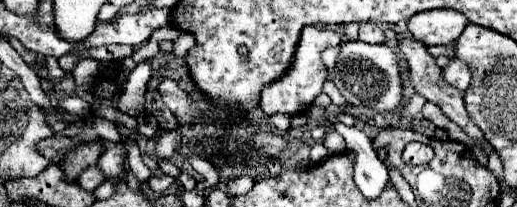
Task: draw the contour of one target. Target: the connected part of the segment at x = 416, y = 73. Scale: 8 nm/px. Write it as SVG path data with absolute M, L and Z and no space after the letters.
M402 39L400 45L398 45L398 49L400 49L402 57L404 57L406 63L408 63L408 75L410 75L410 81L412 81L412 87L416 89L416 93L420 93L420 95L426 97L428 101L436 103L436 105L442 109L442 113L444 113L446 117L450 117L454 123L458 123L470 137L474 137L474 139L484 139L482 131L474 125L474 121L472 121L472 119L468 117L468 113L466 113L464 93L460 93L458 89L452 89L452 85L448 85L448 83L444 81L442 69L436 65L436 59L428 53L426 45L420 43L420 41L414 41L414 39Z

